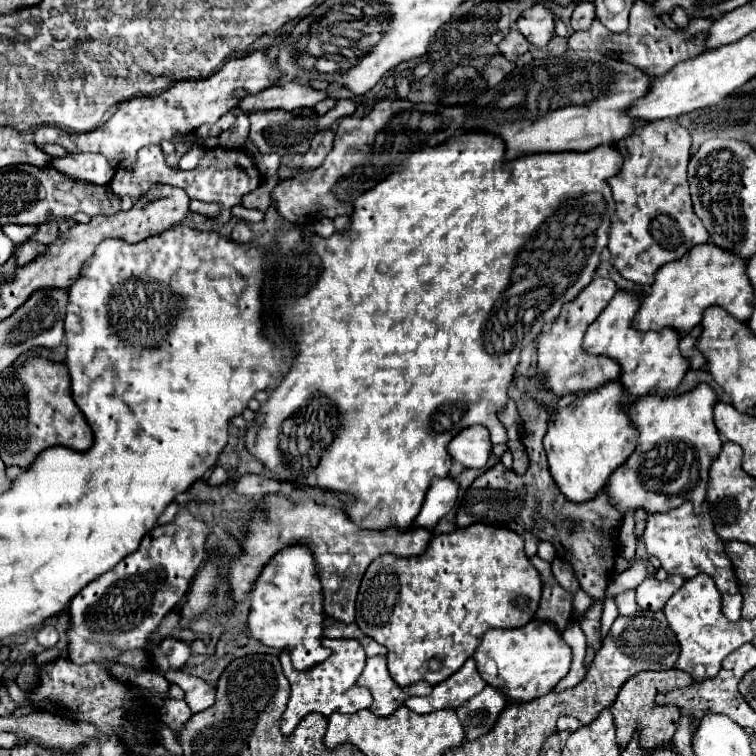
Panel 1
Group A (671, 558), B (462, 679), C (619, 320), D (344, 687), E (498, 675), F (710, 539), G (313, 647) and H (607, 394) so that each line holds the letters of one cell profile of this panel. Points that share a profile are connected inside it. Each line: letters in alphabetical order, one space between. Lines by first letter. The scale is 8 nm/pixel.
A F
B
C
D
E
G
H

